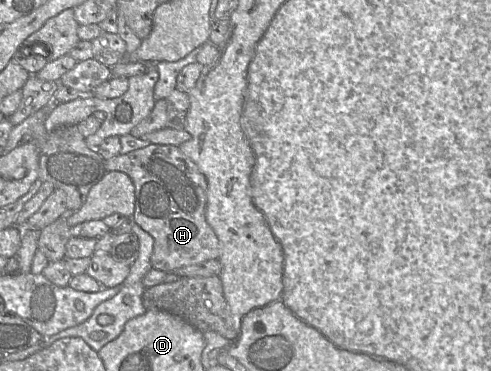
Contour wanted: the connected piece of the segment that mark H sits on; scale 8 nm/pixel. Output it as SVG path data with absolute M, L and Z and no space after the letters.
M150 144L105 160L105 170L127 174L135 186L132 220L154 239L152 268L173 272L181 267L219 259L220 242L206 220L206 180L178 146Z

